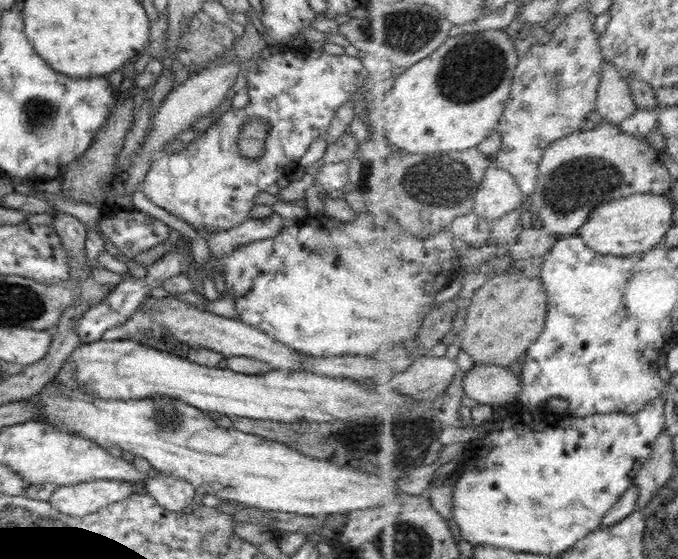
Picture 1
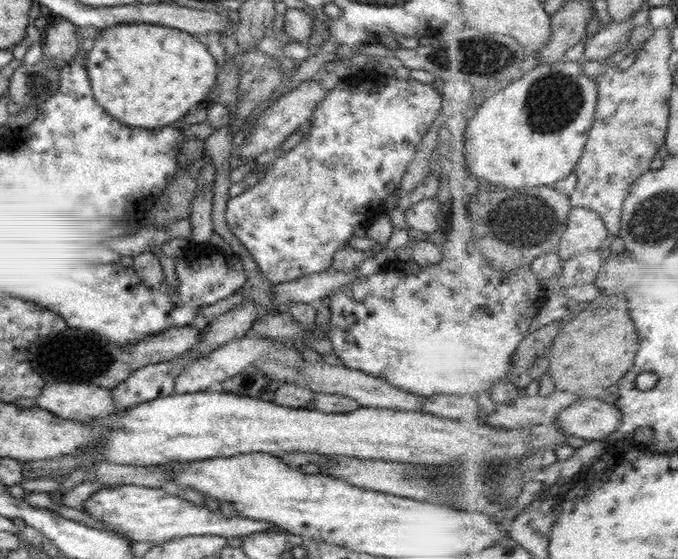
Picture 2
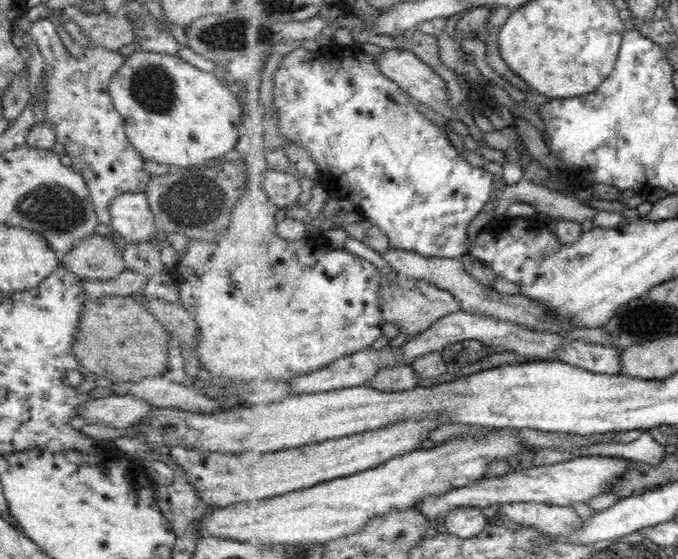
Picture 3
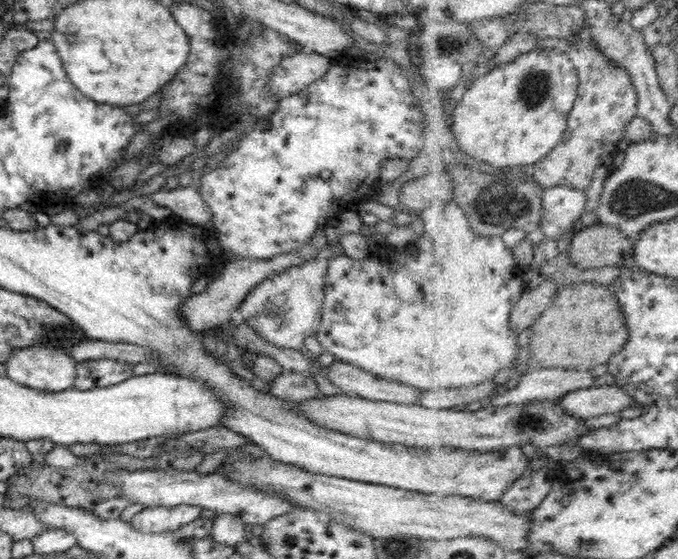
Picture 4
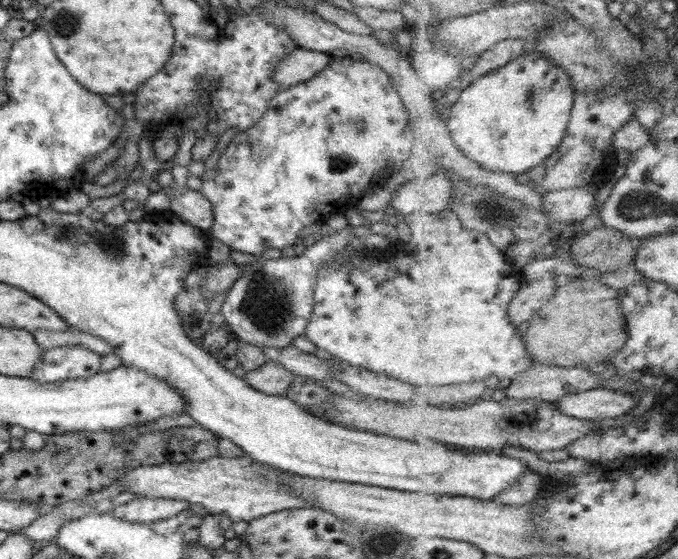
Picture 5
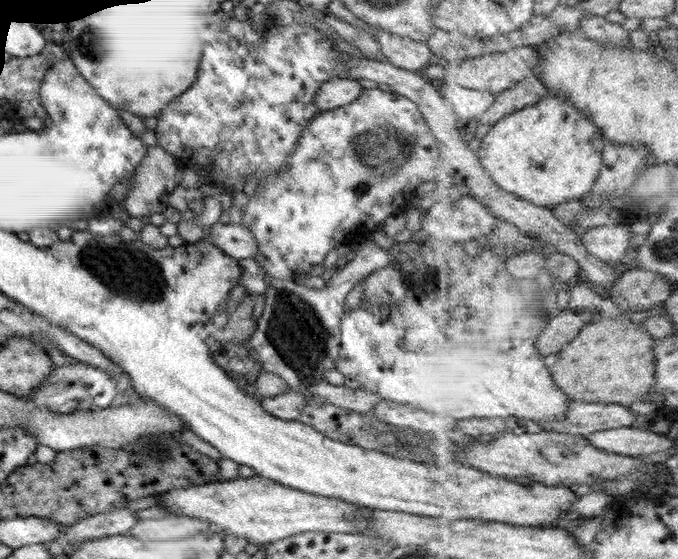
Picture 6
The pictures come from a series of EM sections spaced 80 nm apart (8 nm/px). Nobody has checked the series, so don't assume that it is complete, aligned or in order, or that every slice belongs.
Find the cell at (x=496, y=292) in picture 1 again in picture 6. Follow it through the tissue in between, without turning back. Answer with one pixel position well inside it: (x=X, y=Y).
(x=612, y=363)

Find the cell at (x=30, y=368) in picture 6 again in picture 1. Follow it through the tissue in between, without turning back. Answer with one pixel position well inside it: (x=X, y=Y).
(x=24, y=346)

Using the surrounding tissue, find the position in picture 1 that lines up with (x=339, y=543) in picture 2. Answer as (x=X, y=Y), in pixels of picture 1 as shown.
(x=249, y=499)

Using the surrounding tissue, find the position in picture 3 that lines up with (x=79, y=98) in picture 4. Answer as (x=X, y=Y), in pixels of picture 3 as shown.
(x=603, y=89)

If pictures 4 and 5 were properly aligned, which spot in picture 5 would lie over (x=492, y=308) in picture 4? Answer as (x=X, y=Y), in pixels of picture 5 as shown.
(x=480, y=307)

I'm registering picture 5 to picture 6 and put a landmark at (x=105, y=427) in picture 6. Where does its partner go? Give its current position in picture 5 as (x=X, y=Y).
(x=88, y=405)

